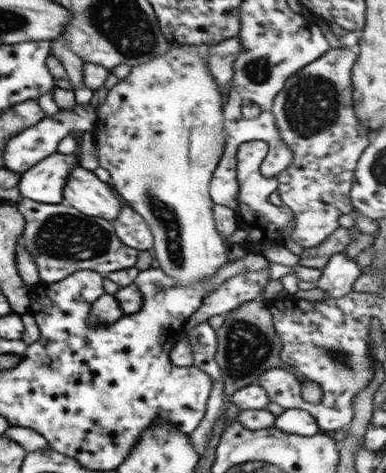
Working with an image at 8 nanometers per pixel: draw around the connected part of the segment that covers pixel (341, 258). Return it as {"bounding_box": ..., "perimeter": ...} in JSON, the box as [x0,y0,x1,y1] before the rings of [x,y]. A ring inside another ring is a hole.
{"bounding_box":[316,252,361,298],"perimeter":[[[344,252],[334,253],[321,270],[316,285],[325,291],[325,298],[344,297],[353,291],[354,282],[361,276],[361,267]]]}

